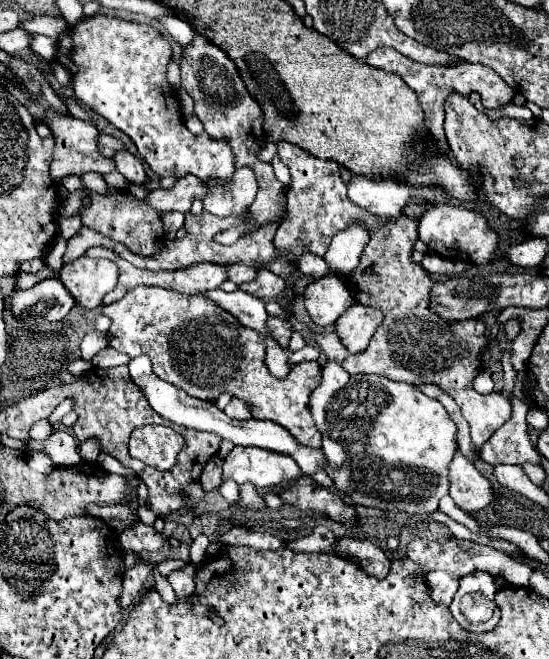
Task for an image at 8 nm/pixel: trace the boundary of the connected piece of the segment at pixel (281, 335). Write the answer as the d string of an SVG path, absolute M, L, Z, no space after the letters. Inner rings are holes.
M269 316L269 322L267 322L267 328L271 330L271 334L275 336L275 340L283 346L289 346L289 336L291 336L291 324L285 322L283 318L277 318L277 316Z

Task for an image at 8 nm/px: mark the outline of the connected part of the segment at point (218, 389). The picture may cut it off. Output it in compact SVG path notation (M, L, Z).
M135 286L127 292L121 300L103 306L103 314L113 320L113 326L109 328L109 346L113 346L119 352L129 354L131 358L147 354L153 362L153 372L163 378L165 382L185 390L189 396L201 398L201 400L215 400L219 394L227 392L231 396L243 398L251 404L253 418L259 420L271 420L279 426L283 426L291 436L309 448L321 448L321 434L317 432L311 412L309 412L309 394L319 386L321 382L321 366L319 362L301 362L293 366L291 374L285 380L273 378L269 370L265 368L265 338L251 330L243 328L229 312L219 308L215 302L207 300L205 296L187 296L179 292L171 292L165 288L153 288L153 286Z

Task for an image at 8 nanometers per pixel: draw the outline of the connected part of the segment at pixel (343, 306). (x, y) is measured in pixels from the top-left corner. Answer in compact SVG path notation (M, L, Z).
M333 274L323 280L311 282L305 288L305 308L311 320L319 326L333 324L353 302L355 300L347 284Z

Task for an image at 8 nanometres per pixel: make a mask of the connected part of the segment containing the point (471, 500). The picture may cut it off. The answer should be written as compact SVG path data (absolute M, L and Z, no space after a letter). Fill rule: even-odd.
M461 452L455 454L449 466L449 474L451 474L449 496L463 512L467 514L479 512L493 502L495 492L491 482Z

